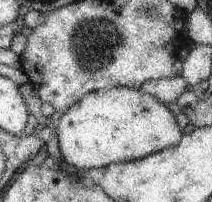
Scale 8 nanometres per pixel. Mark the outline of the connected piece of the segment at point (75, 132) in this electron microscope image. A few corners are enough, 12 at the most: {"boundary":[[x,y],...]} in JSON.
{"boundary":[[121,86],[60,117],[62,160],[132,162],[184,136],[159,98]]}

